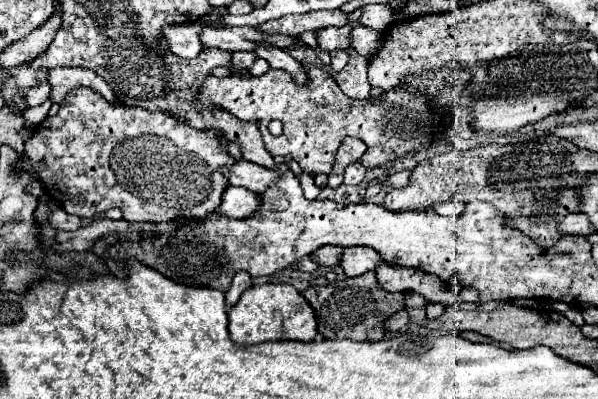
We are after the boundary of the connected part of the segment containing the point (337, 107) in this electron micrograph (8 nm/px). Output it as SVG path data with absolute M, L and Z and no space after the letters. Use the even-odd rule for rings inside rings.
M310 66L308 74L312 74L312 86L308 86L308 90L304 90L304 86L296 86L284 70L272 68L266 74L252 78L240 78L234 74L226 78L208 76L200 90L200 100L202 106L222 106L240 120L256 120L264 146L272 156L288 158L290 154L290 158L298 162L304 172L316 174L330 174L336 154L334 144L340 144L346 136L356 136L368 144L368 150L360 162L366 168L374 168L388 160L396 160L410 150L418 152L432 142L434 132L438 130L436 122L440 112L436 112L434 106L428 106L426 100L406 84L396 86L390 92L382 92L376 98L352 100L340 90L328 72ZM272 120L280 120L284 124L284 132L280 136L270 134L268 124Z

